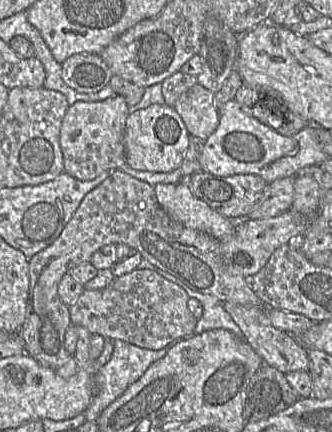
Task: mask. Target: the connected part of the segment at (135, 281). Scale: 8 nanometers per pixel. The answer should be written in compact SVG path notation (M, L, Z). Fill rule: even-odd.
M136 269L114 278L105 288L85 289L77 301L69 307L72 325L86 328L90 334L103 336L105 339L122 340L141 348L160 350L170 342L194 331L197 319L188 309L188 294L177 284L148 269Z

